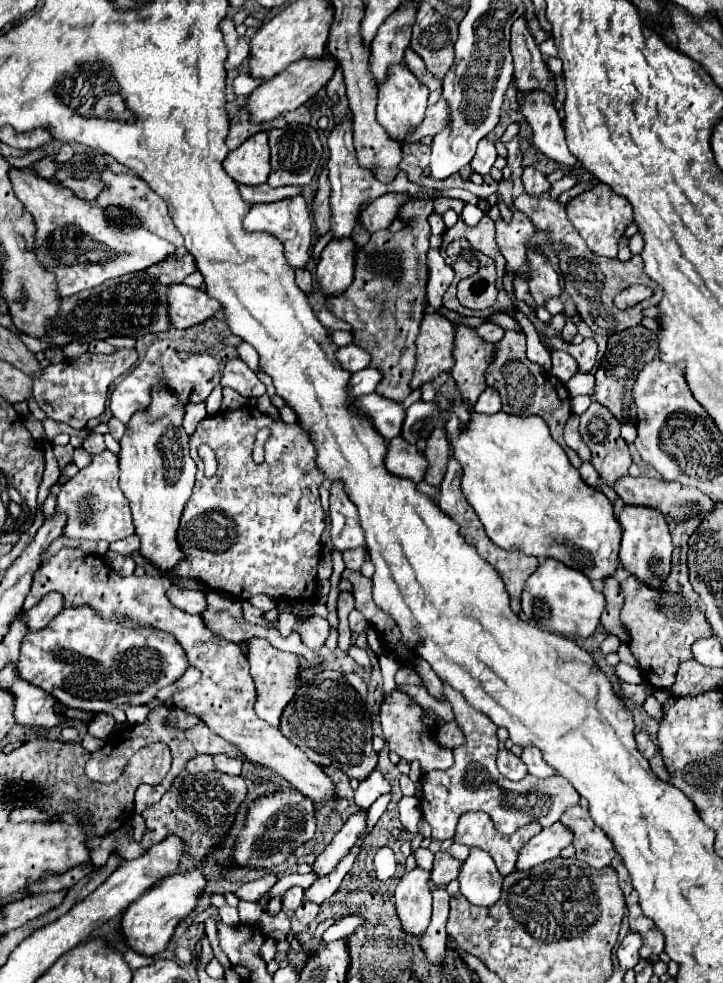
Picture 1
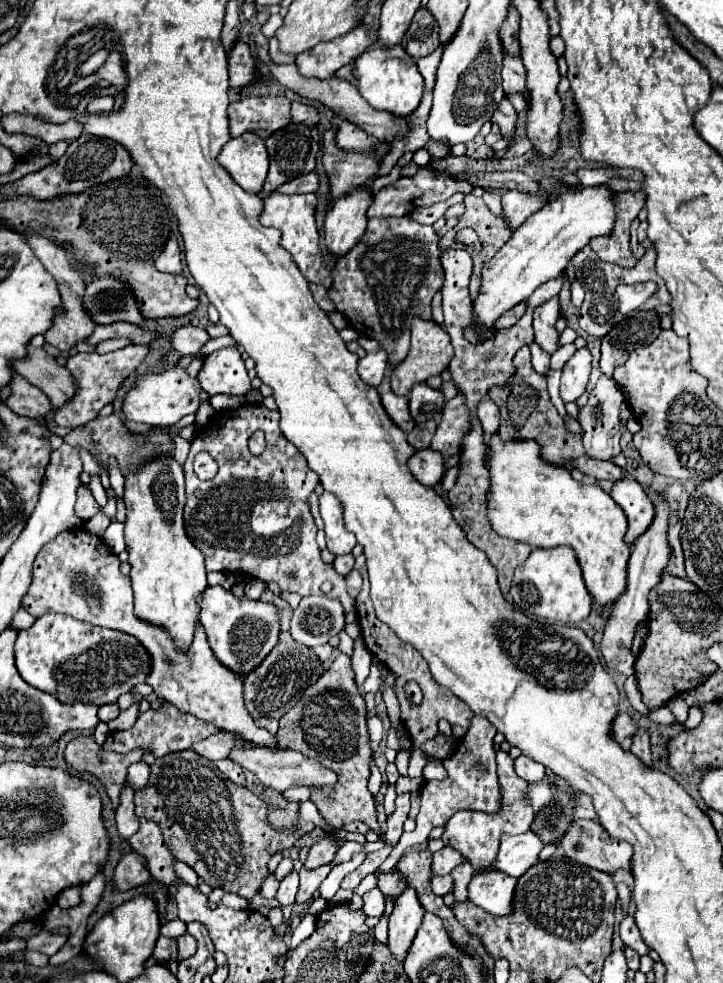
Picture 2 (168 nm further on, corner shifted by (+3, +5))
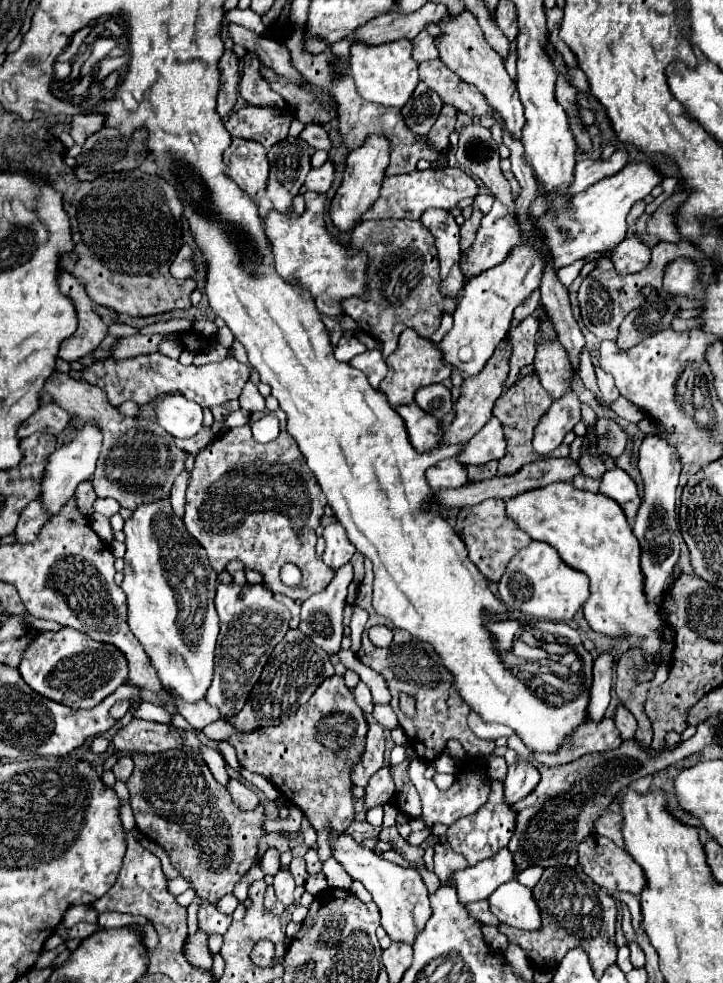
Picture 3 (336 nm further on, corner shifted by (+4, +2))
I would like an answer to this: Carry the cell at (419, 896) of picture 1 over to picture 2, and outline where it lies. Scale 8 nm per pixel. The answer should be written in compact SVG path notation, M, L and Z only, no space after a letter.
M407 888L397 904L395 904L395 910L391 912L391 918L389 918L389 950L393 954L393 958L397 962L403 962L405 956L407 956L407 950L415 938L415 932L421 924L421 918L423 918L425 910L421 908L419 900L417 900L417 894L415 894L415 888Z

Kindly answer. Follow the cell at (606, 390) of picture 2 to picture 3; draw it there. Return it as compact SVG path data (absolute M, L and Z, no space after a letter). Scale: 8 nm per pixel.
M596 367L596 379L598 379L598 389L602 395L602 407L610 407L610 403L614 403L618 399L618 389L614 385L614 377L610 377L606 371L602 371L600 367Z

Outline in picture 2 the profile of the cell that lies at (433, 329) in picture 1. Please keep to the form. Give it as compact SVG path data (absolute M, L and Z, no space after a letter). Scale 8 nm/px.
M413 318L413 322L411 322L411 348L409 348L407 358L403 362L399 362L399 366L395 366L393 372L389 374L391 390L399 396L407 396L411 392L413 384L425 382L429 376L439 376L449 366L451 358L453 358L453 346L449 342L449 334L435 322Z

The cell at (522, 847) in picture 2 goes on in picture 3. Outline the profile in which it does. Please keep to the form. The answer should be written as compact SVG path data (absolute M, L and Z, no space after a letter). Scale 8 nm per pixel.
M502 847L496 855L480 861L478 865L454 873L448 883L458 887L460 903L470 903L486 899L496 887L512 879L516 879L514 855L508 847Z

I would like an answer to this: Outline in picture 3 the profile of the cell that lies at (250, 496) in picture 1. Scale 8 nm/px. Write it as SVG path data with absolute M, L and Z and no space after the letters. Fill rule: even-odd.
M281 409L273 414L274 417L278 417L280 435L268 445L254 441L252 429L250 429L252 421L258 421L260 417L266 415L266 411L260 411L260 413L252 413L246 425L228 429L224 435L216 437L212 445L198 451L194 469L192 469L192 479L186 491L184 525L190 531L190 535L206 549L210 567L216 573L222 573L232 559L240 559L248 569L258 571L264 577L264 583L268 585L268 589L272 589L274 593L288 595L294 601L306 601L310 595L326 589L326 585L334 577L334 569L330 569L324 561L320 561L314 555L316 553L316 533L314 531L320 523L320 517L324 515L326 497L320 491L320 485L314 473L310 473L308 469L308 475L306 475L306 461L296 441L288 435L286 430L286 414ZM284 563L294 563L302 569L302 583L294 589L278 583L280 581L278 573Z

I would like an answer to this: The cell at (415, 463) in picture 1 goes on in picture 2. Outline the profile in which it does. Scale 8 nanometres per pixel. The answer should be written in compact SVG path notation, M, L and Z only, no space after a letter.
M417 450L415 456L409 460L409 468L415 478L419 478L421 484L425 486L437 486L445 474L443 466L443 454L435 450Z

